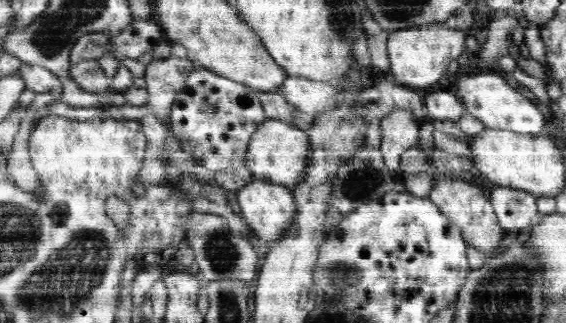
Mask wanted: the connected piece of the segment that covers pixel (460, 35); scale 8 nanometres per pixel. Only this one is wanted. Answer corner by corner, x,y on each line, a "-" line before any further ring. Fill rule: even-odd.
434,22
407,27
389,33
387,39
390,73
394,83
408,87
426,87
446,78
448,65
461,57
467,33
458,28
449,28
444,22

